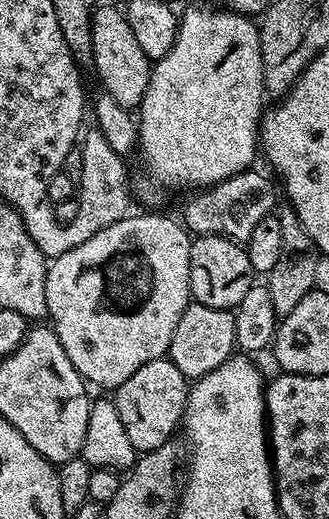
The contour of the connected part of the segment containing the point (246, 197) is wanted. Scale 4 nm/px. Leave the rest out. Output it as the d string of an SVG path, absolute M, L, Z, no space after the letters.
M255 168L246 169L230 179L219 181L217 185L209 185L193 192L193 197L184 205L184 217L182 216L182 224L189 234L217 233L220 237L229 237L230 240L239 242L247 239L250 231L254 231L254 223L269 216L278 205L278 189L273 178L256 172Z

